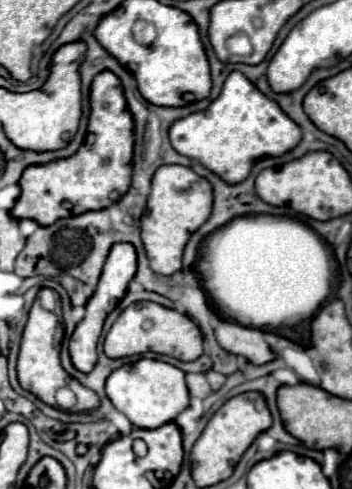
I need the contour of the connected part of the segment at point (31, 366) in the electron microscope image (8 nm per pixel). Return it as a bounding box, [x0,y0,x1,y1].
[17,299,99,413]

